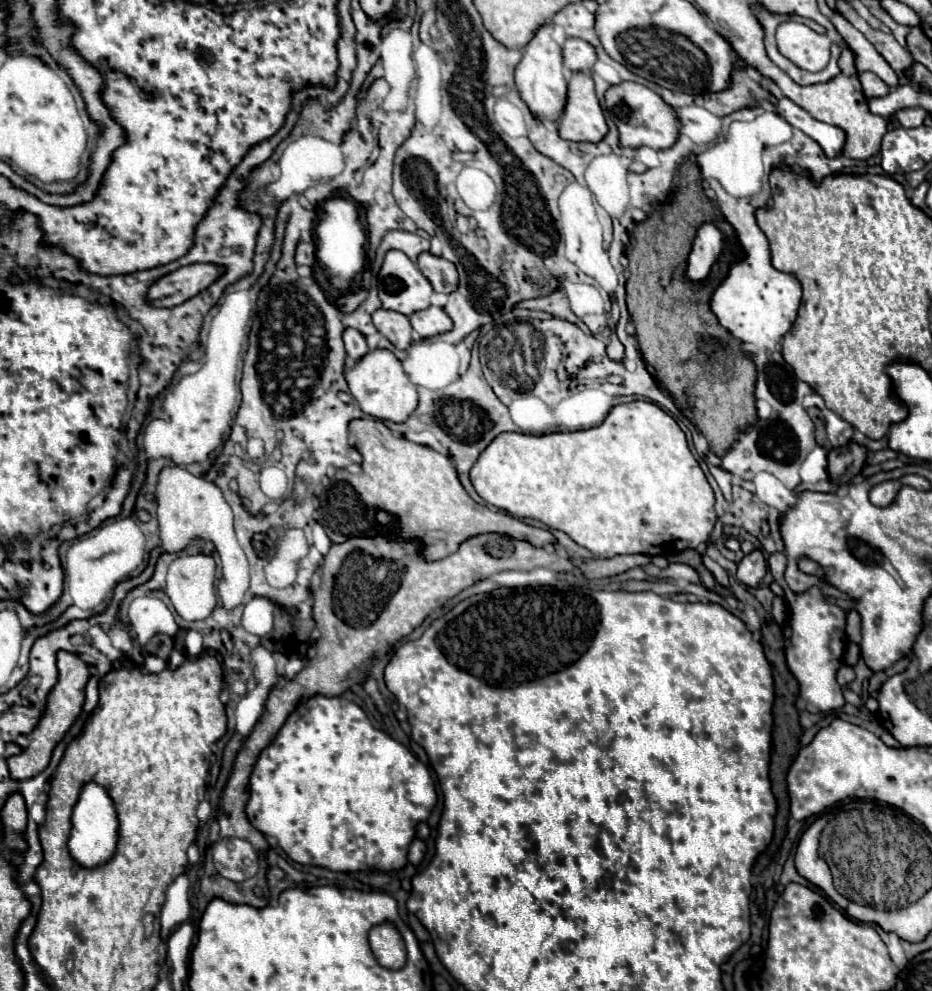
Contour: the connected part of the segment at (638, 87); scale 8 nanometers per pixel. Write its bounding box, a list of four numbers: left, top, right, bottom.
[605,82,679,150]

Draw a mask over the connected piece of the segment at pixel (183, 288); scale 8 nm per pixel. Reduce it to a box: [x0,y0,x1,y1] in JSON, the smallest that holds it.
[147,264,223,308]

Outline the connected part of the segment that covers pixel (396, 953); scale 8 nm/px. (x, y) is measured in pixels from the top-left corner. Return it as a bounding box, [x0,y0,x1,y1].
[369,924,405,970]

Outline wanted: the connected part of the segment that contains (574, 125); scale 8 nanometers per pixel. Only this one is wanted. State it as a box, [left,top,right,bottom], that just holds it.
[557,72,607,142]

